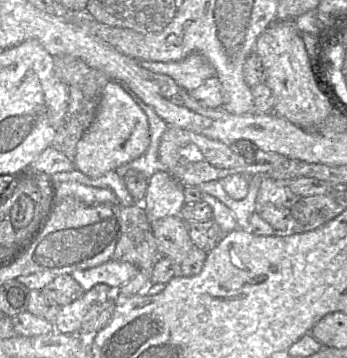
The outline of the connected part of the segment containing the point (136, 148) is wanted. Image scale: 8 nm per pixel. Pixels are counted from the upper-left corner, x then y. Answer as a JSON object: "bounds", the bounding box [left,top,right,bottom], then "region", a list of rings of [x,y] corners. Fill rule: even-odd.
{"bounds":[74,80,149,177],"region":[[[110,80],[103,88],[92,124],[77,143],[74,167],[89,177],[99,177],[139,158],[149,145],[147,115],[122,84]]]}

